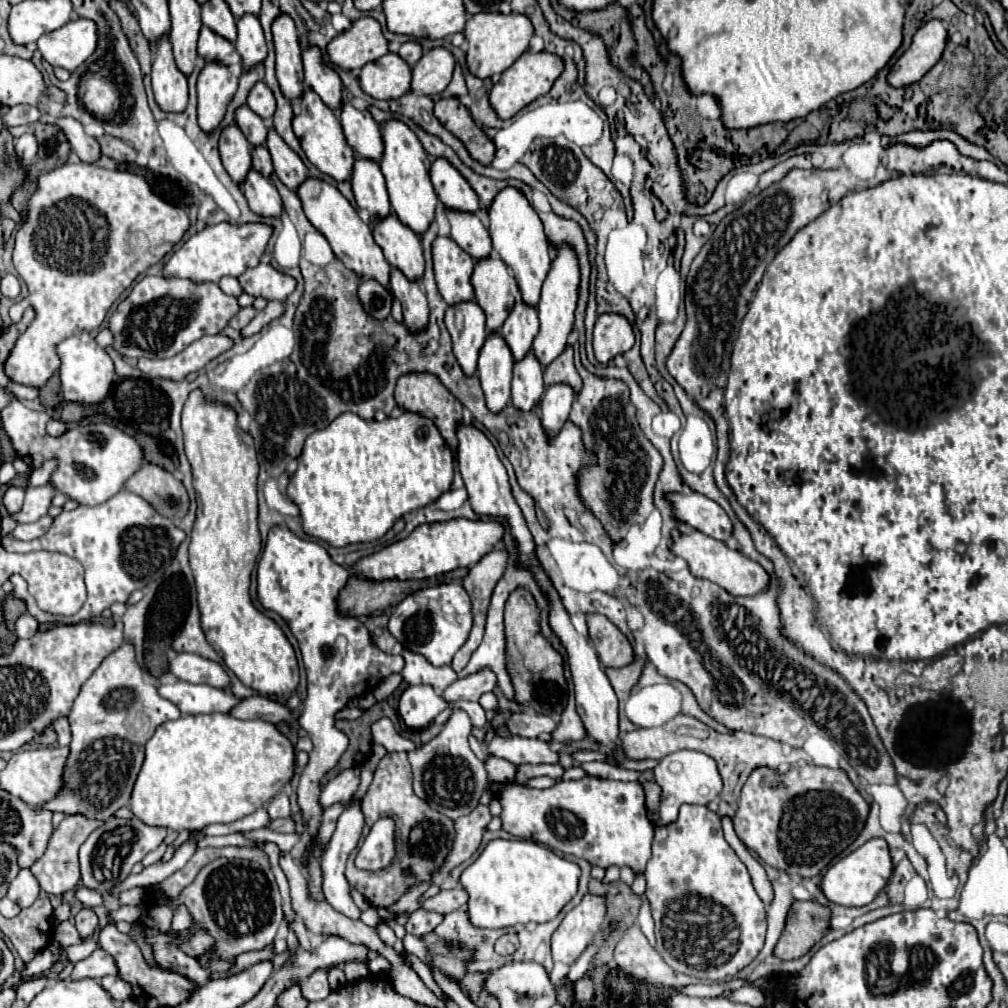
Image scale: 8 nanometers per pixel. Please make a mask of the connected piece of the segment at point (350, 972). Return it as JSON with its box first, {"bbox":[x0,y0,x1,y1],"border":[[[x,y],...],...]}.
{"bbox":[343,964,367,982],"border":[[[345,964],[343,966],[343,972],[345,972],[345,978],[347,982],[359,982],[359,980],[365,980],[367,978],[367,968],[363,968],[363,964]]]}

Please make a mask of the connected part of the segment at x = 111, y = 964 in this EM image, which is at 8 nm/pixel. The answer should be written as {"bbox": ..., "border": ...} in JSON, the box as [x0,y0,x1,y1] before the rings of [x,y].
{"bbox":[71,948,117,980],"border":[[[97,948],[91,956],[87,956],[85,960],[81,960],[81,962],[75,964],[71,978],[73,980],[83,980],[83,978],[99,980],[103,976],[115,976],[115,974],[117,974],[115,960],[107,952],[103,952],[101,948]]]}

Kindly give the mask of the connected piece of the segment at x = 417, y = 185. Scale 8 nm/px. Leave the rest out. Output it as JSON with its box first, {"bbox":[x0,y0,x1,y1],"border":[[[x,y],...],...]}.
{"bbox":[379,120,439,236],"border":[[[389,120],[383,126],[383,142],[385,142],[385,154],[383,154],[383,160],[379,162],[379,166],[381,166],[381,172],[387,182],[393,214],[405,226],[409,226],[415,234],[421,236],[427,232],[429,224],[433,222],[435,208],[439,204],[431,178],[429,178],[431,162],[419,142],[419,138],[399,120]]]}

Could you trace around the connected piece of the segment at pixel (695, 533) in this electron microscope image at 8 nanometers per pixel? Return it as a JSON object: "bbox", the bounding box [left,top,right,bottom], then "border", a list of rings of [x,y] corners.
{"bbox":[669,528,769,596],"border":[[[689,528],[687,532],[681,532],[677,540],[671,540],[669,550],[689,564],[689,570],[693,576],[707,578],[707,580],[719,584],[721,588],[725,588],[727,592],[731,592],[733,596],[755,596],[755,594],[767,590],[769,576],[757,562],[749,560],[739,550],[727,548],[725,542],[715,540],[695,528]]]}

